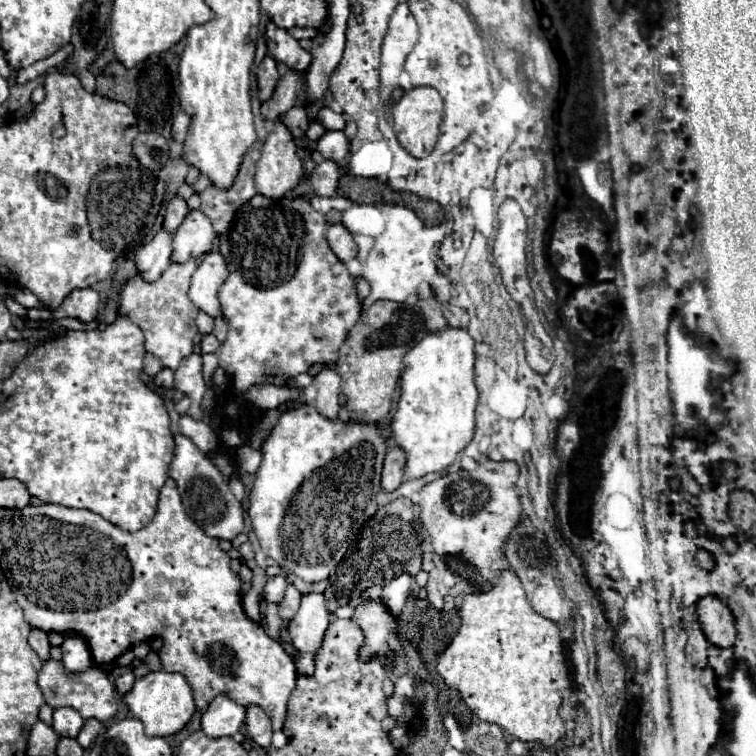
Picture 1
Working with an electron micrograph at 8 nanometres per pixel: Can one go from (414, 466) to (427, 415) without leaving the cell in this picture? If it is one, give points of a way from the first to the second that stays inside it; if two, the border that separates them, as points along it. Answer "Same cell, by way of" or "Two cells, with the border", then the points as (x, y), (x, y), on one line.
Same cell, by way of (426, 441)

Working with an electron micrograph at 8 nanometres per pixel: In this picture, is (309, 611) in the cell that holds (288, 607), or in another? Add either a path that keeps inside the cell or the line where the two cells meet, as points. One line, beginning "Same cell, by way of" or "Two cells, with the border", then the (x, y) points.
Two cells, with the border (290, 622), (291, 619), (293, 619), (293, 617), (297, 614), (297, 611), (299, 610), (302, 594)

